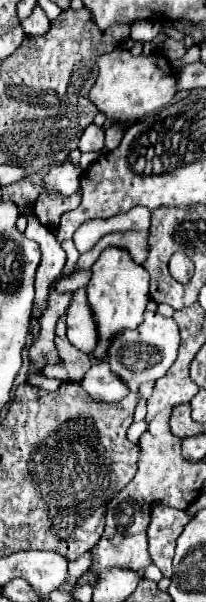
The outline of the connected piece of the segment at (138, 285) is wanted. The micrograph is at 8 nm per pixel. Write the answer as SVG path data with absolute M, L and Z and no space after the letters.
M107 248L101 258L91 266L91 280L87 284L87 302L95 314L97 324L97 348L93 358L107 358L107 348L117 334L123 330L133 330L143 322L143 312L149 302L149 274L143 266L135 264L129 254L121 248Z

